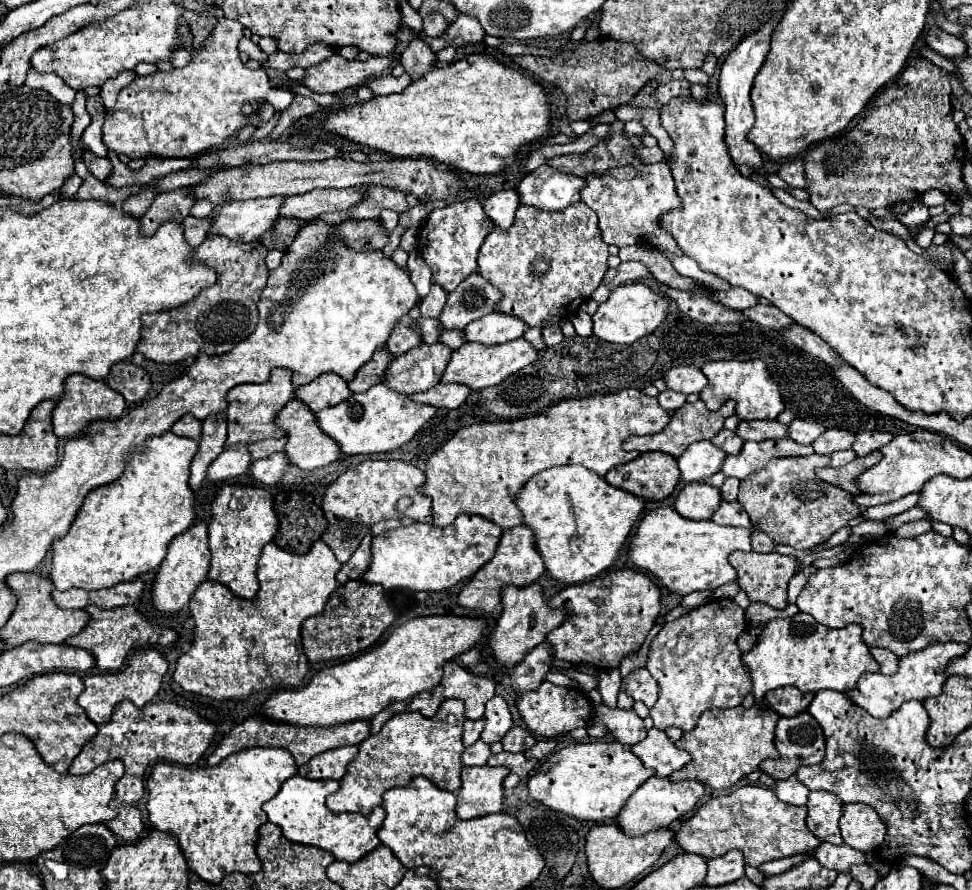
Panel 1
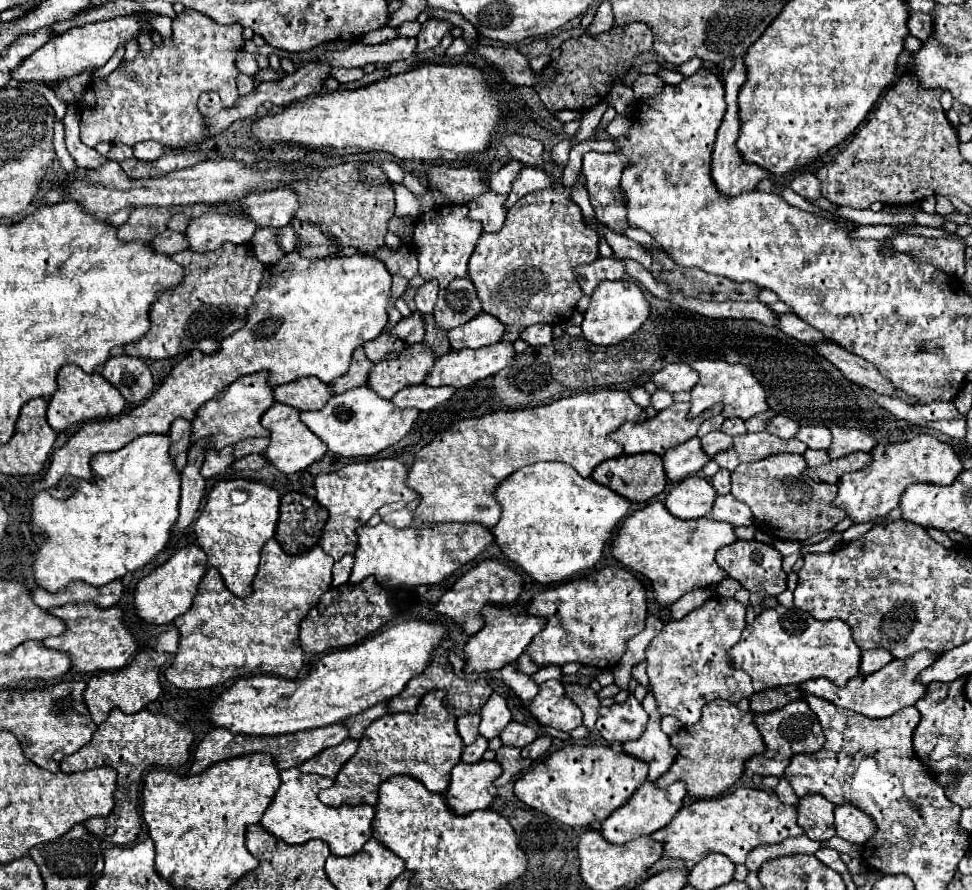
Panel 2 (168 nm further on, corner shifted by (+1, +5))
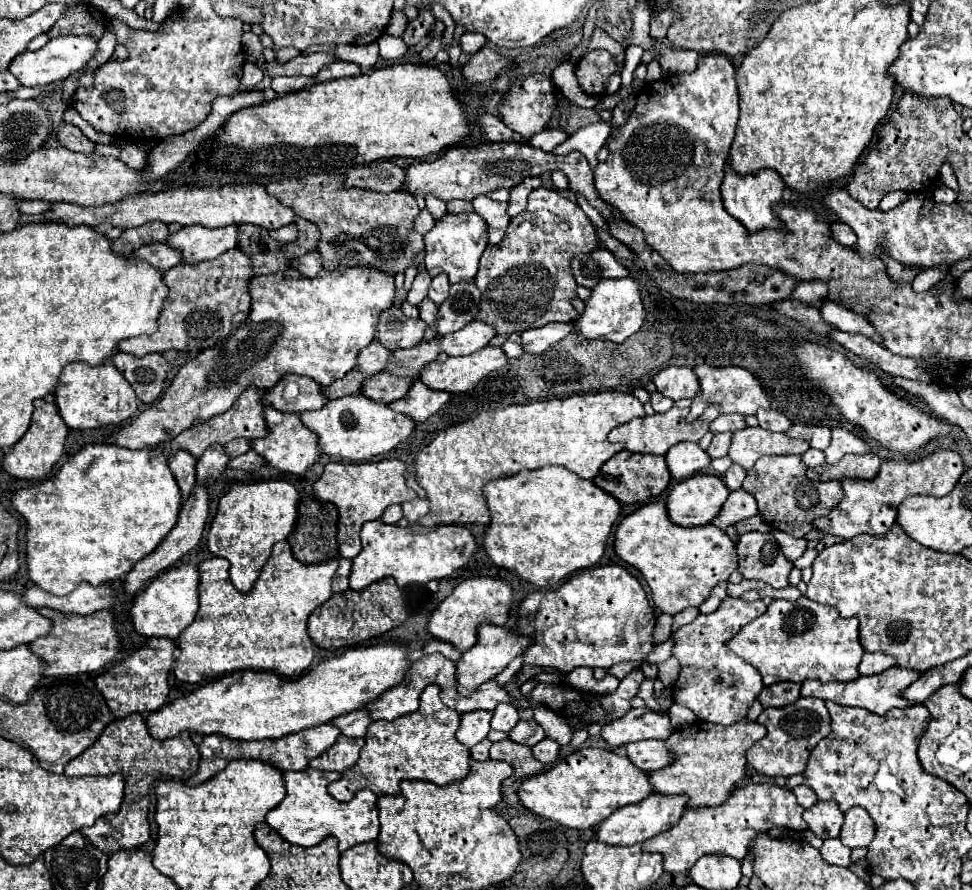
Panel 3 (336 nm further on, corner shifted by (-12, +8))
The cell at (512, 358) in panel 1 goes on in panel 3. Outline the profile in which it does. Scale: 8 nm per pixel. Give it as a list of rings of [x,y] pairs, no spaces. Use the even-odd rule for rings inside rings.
[[[485,346],[469,356],[451,356],[445,362],[431,362],[421,380],[433,390],[467,392],[479,384],[489,372],[507,364],[507,354],[501,346]]]

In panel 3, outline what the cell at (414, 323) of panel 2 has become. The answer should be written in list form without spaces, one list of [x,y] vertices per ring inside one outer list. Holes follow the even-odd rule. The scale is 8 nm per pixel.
[[[389,308],[381,314],[375,340],[389,350],[411,348],[423,340],[427,324],[421,318],[407,318],[399,308]]]

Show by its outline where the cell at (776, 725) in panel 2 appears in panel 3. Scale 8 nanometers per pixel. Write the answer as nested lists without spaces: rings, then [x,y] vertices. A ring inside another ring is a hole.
[[[799,698],[799,702],[789,704],[785,708],[765,708],[759,714],[757,722],[767,728],[767,736],[747,750],[747,762],[765,776],[787,778],[793,774],[801,774],[807,766],[811,750],[827,734],[831,734],[831,718],[821,698]]]

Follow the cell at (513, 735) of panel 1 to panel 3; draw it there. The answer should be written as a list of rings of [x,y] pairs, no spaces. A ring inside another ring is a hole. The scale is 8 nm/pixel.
[[[519,720],[517,726],[509,732],[509,738],[517,744],[525,744],[525,746],[535,746],[537,742],[541,742],[545,738],[543,728],[535,722],[535,720]]]

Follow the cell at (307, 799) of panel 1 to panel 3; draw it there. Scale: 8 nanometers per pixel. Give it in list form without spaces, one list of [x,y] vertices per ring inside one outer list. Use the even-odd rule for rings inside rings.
[[[307,768],[301,772],[283,772],[287,794],[283,802],[265,816],[265,822],[287,842],[305,848],[319,844],[327,836],[335,836],[339,840],[339,852],[345,852],[361,842],[377,840],[379,808],[375,792],[359,790],[351,802],[339,802],[327,792],[329,782],[335,782],[339,778],[339,772],[319,772],[315,768]]]

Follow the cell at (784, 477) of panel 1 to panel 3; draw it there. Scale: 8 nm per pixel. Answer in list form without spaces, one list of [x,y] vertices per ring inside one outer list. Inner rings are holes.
[[[763,456],[755,462],[755,466],[751,470],[747,470],[747,478],[743,480],[743,490],[747,490],[749,494],[755,496],[757,504],[759,504],[759,514],[765,522],[769,522],[773,528],[787,532],[795,538],[803,538],[805,534],[809,534],[813,530],[813,520],[819,516],[825,516],[839,500],[843,500],[843,488],[841,482],[831,480],[831,482],[815,482],[809,480],[805,476],[807,466],[803,466],[801,456]]]

